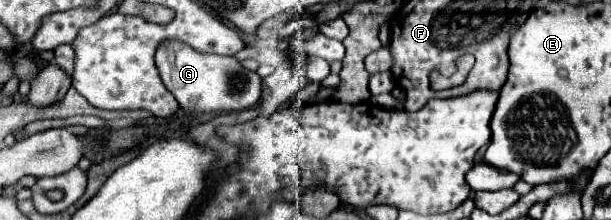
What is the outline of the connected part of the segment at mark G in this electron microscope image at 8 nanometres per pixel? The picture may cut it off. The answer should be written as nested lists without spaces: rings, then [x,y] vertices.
[[[164,41],[156,51],[156,67],[160,71],[162,83],[188,115],[242,111],[254,107],[260,99],[262,79],[254,71],[244,69],[234,57],[204,55],[198,51],[190,51],[190,47],[180,41]]]

